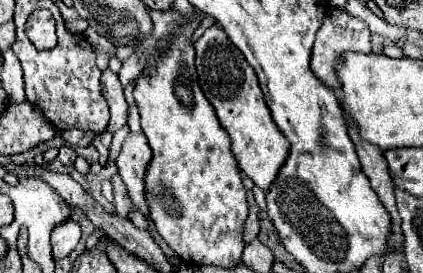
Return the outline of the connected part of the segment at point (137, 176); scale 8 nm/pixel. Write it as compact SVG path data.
M130 133L122 145L120 157L116 159L118 175L128 187L132 203L140 205L140 211L148 215L148 207L144 201L144 173L148 167L148 161L152 159L150 145L144 137L144 133Z

